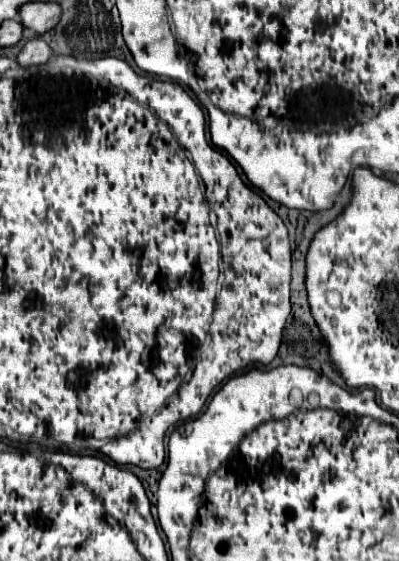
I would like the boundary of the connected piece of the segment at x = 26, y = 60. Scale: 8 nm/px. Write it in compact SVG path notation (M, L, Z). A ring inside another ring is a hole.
M32 39L32 41L28 41L24 45L24 49L22 49L22 53L18 55L16 61L22 67L30 67L30 65L42 65L42 63L46 63L52 55L54 55L54 51L50 49L48 43L44 43L42 39Z

